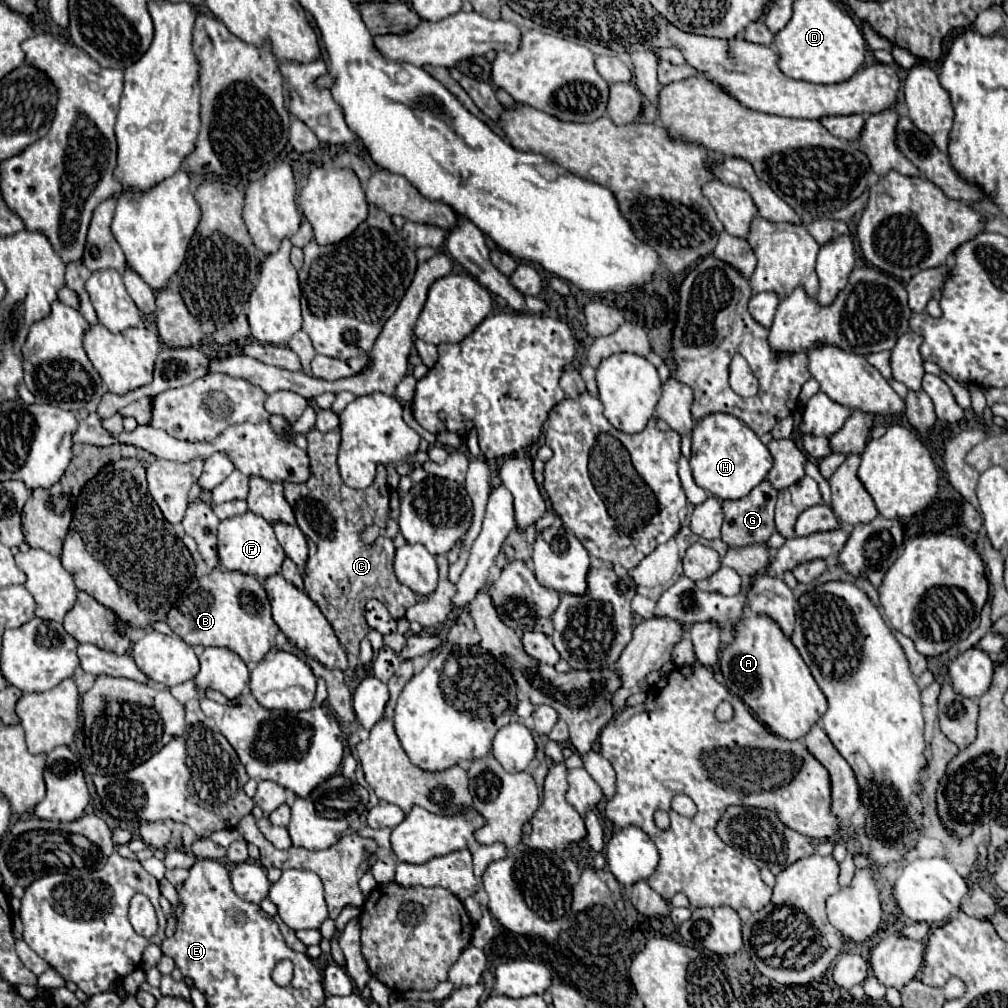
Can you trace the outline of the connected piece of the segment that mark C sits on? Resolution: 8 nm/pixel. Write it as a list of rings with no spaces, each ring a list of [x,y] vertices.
[[[311,429],[307,433],[307,455],[311,459],[313,477],[301,485],[285,483],[285,497],[295,511],[295,519],[309,545],[309,559],[305,567],[305,593],[327,617],[335,635],[349,659],[359,655],[359,643],[371,631],[365,621],[365,601],[379,599],[391,613],[393,619],[403,619],[405,609],[411,607],[417,597],[401,585],[393,573],[395,543],[385,537],[377,537],[373,545],[361,539],[361,533],[369,525],[385,527],[389,519],[389,485],[385,467],[377,467],[377,477],[365,491],[347,487],[339,477],[337,451],[339,451],[339,429],[321,433]]]

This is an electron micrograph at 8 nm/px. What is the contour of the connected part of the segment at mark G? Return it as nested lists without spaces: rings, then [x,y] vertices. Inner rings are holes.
[[[767,479],[763,483],[759,483],[745,499],[725,501],[723,503],[725,519],[723,519],[723,529],[721,529],[723,537],[721,539],[729,547],[747,547],[749,543],[765,543],[775,533],[775,525],[773,525],[775,503],[777,503],[777,491],[769,485]]]

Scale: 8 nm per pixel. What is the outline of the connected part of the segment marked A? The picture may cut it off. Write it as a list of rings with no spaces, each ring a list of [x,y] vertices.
[[[765,615],[743,617],[733,635],[733,643],[729,643],[719,657],[729,691],[747,703],[777,737],[789,741],[803,739],[813,723],[819,721],[821,713],[827,711],[827,699],[799,651],[783,635],[779,625]]]

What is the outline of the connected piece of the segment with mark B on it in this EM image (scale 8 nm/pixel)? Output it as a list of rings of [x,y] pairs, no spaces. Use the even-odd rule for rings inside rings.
[[[215,569],[195,579],[167,615],[167,623],[185,643],[197,647],[231,649],[245,663],[259,663],[275,647],[277,623],[271,619],[271,605],[263,583],[251,575]]]

